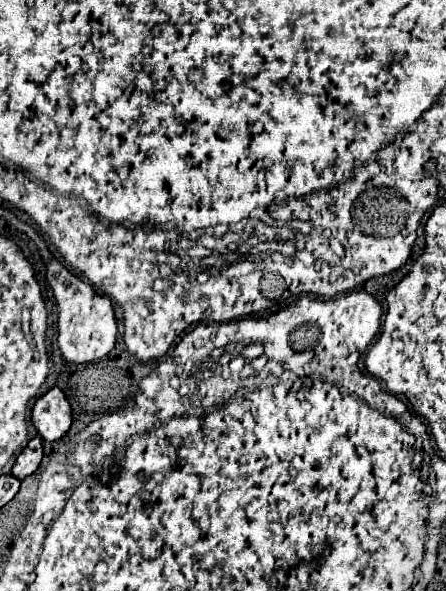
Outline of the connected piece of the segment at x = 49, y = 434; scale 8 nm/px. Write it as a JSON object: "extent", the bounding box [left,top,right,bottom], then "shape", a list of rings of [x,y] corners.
{"extent":[31,387,73,441],"shape":[[[53,387],[43,397],[39,397],[33,405],[31,419],[45,441],[61,439],[73,423],[71,405],[67,403],[63,391]]]}

